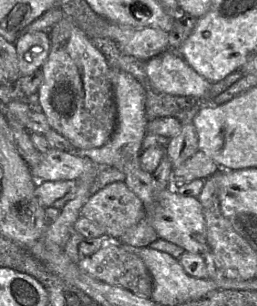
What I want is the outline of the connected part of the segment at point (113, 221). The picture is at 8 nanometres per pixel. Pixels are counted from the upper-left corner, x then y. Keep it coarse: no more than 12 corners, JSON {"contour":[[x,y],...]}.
{"contour":[[125,181],[92,194],[81,214],[120,239],[145,217]]}

